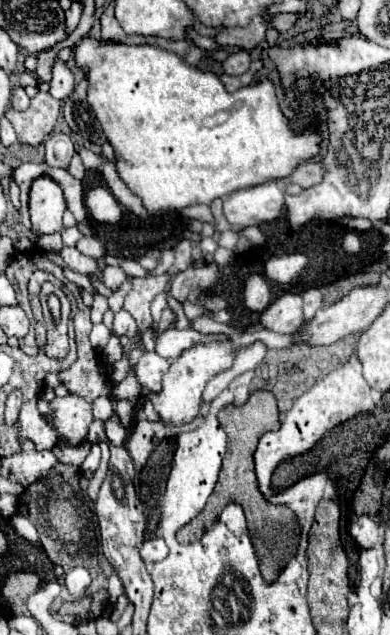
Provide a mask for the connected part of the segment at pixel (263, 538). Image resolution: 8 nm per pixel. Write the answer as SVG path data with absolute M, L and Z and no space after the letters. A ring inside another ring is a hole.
M255 390L245 404L225 406L219 412L219 422L227 430L227 436L229 436L227 456L223 458L223 468L221 468L221 474L219 474L219 480L217 480L217 486L215 486L211 498L207 500L205 508L187 524L187 528L191 530L191 534L195 538L201 538L205 534L205 530L209 530L209 526L219 518L221 510L229 502L241 504L247 514L247 528L249 528L249 534L251 534L251 540L253 540L253 546L255 546L255 552L257 552L257 558L261 564L261 574L267 582L273 582L277 578L277 574L287 566L287 560L291 560L295 556L297 544L299 544L299 522L297 522L295 512L283 504L279 504L279 506L269 504L265 500L265 496L261 494L259 482L255 476L253 454L257 450L259 438L265 432L277 430L281 426L277 398L269 390Z

